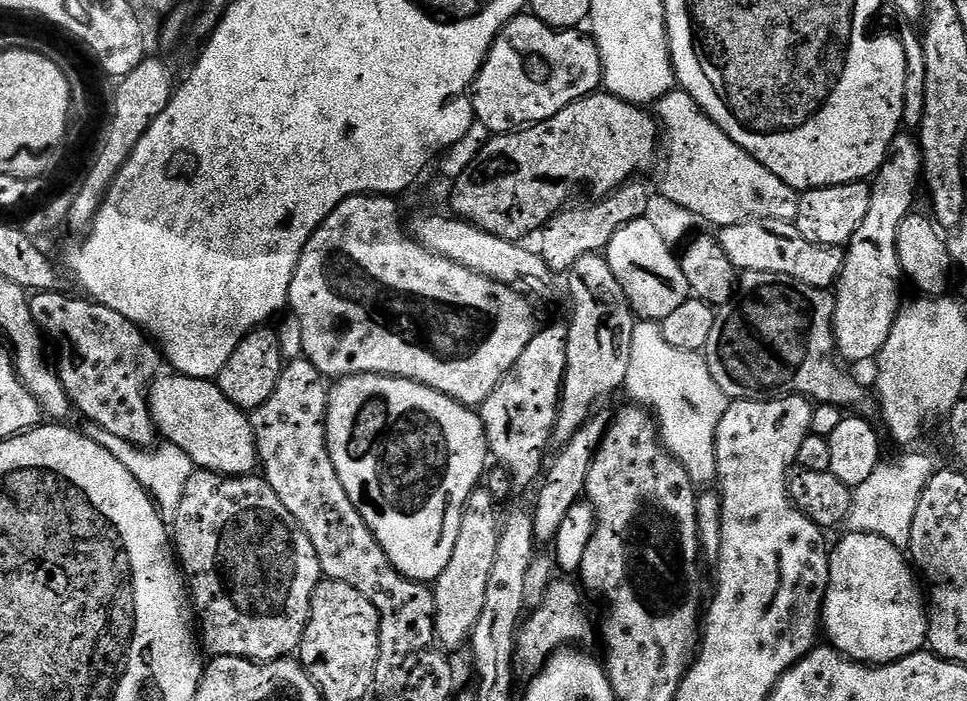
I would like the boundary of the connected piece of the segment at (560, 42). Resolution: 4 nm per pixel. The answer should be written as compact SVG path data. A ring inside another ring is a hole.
M521 14L513 18L507 26L502 29L496 36L496 40L492 44L492 49L488 51L488 57L484 60L484 65L480 67L480 72L476 75L475 80L472 81L470 89L470 99L472 102L472 115L482 126L486 126L489 133L503 134L505 132L514 132L521 128L527 128L529 124L541 124L543 120L554 118L554 114L558 114L558 110L566 110L566 106L570 106L574 102L578 102L584 96L591 96L601 87L604 79L604 71L602 70L602 58L600 51L596 45L596 41L592 39L591 35L584 34L576 30L557 30L546 26L536 16L531 14Z

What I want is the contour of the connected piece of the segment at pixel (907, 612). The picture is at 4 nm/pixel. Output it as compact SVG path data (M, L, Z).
M849 531L845 535L834 544L828 557L830 578L822 613L822 632L825 637L828 635L827 643L849 660L871 665L892 664L921 651L928 643L928 614L909 557L878 534Z

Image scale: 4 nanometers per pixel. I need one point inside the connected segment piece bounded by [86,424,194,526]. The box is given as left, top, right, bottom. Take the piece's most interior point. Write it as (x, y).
(163, 470)

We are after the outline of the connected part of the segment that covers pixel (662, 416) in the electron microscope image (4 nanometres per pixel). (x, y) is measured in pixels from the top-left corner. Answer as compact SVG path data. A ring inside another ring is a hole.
M637 319L630 342L626 389L639 407L649 409L658 425L660 443L690 474L693 484L708 486L716 480L716 435L730 397L714 382L707 359L699 352L674 350L662 338L659 323Z

